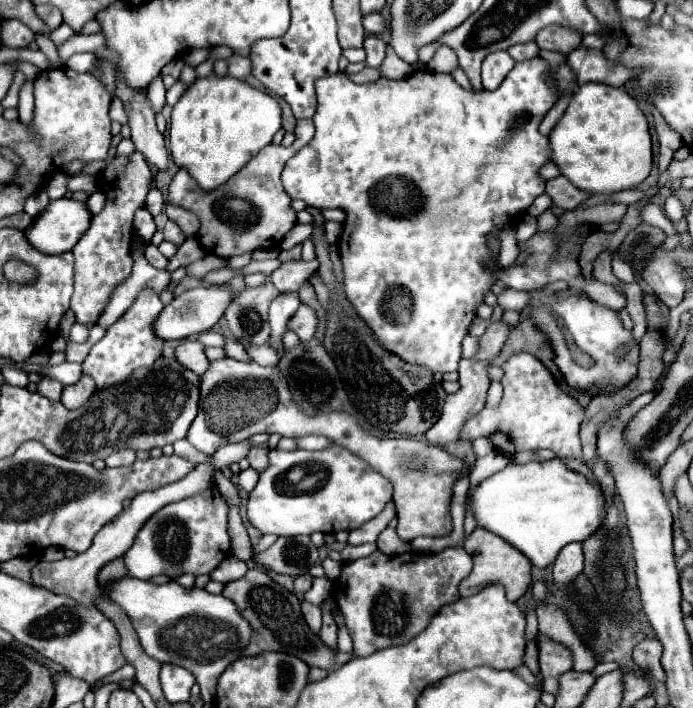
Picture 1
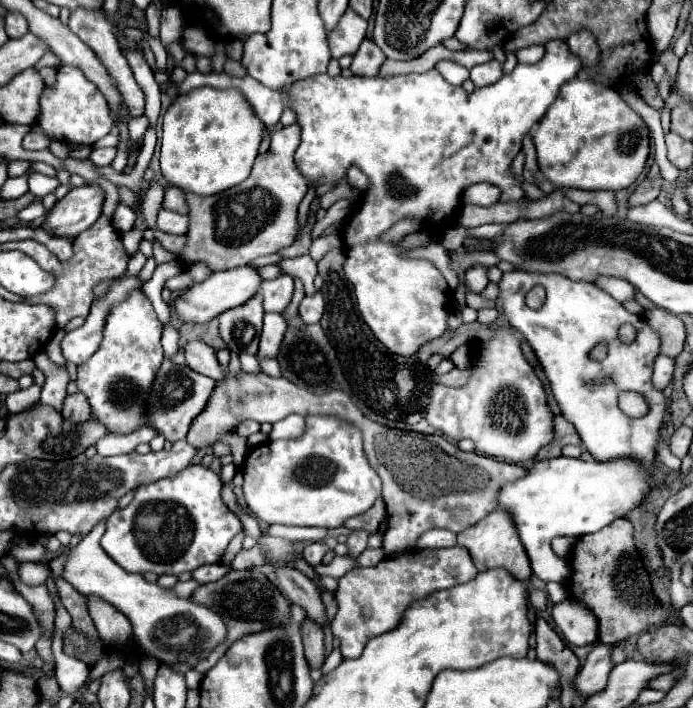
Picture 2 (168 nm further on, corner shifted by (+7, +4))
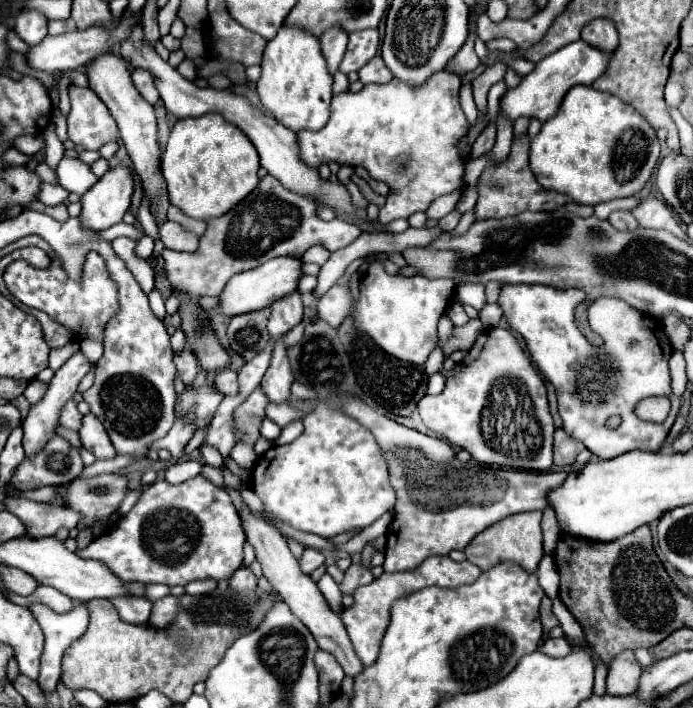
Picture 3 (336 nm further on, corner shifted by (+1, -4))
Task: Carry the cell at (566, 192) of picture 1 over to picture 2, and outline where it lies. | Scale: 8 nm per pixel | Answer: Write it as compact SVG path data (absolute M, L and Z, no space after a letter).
M559 188L569 200L577 202L577 204L595 204L599 206L599 210L605 216L613 216L615 214L615 198L611 190L579 190L579 188Z

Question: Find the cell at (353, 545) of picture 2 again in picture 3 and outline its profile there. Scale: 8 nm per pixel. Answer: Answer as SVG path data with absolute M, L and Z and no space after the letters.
M353 564L347 572L345 572L345 578L341 582L341 592L343 594L353 594L355 588L363 586L363 584L371 584L373 582L373 574L371 570L367 570L365 566L361 564Z

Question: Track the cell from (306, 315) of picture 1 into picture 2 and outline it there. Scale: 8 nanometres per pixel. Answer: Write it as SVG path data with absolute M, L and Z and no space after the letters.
M317 292L315 296L305 296L301 306L299 306L299 316L305 324L317 324L323 316L323 308L325 308L325 302L323 302L323 296L321 292Z

